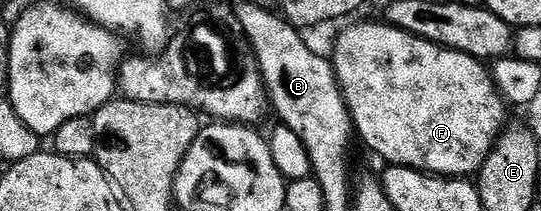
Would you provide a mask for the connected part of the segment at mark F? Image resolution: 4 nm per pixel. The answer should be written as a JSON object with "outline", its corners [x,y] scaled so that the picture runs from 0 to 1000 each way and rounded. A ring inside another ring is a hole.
{"outline":[[[712,100],[662,104],[656,123],[643,128],[627,171],[625,204],[617,218],[614,289],[617,341],[625,355],[625,398],[632,412],[632,445],[640,464],[640,502],[647,517],[647,559],[654,573],[660,649],[664,659],[671,654],[677,668],[678,701],[693,711],[708,749],[708,773],[725,787],[752,787],[763,806],[776,806],[819,844],[876,834],[896,782],[898,749],[913,716],[913,697],[937,592],[937,583],[933,588],[935,521],[939,526],[937,488],[922,441],[921,403],[913,389],[911,346],[902,327],[896,289],[880,280],[871,256],[854,256],[848,237],[826,237],[823,218],[810,218],[802,199],[773,180],[765,161],[756,161],[752,142],[723,123]]]}

